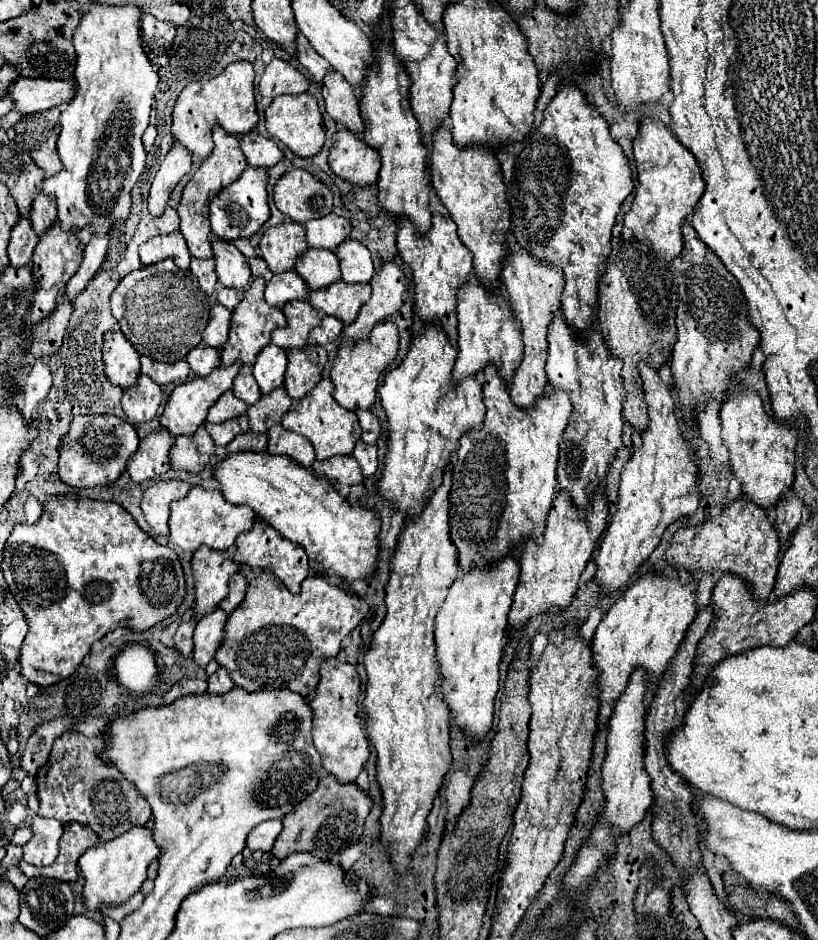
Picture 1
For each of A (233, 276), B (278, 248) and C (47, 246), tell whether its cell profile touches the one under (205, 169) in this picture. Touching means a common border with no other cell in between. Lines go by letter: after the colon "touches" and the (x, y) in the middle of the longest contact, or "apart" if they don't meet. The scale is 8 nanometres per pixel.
A: touches (211, 249)
B: apart
C: apart

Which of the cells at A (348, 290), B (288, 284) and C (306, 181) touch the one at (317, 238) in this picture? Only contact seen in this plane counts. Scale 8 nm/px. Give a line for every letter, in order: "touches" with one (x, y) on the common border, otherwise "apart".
A: apart
B: apart
C: touches (317, 218)

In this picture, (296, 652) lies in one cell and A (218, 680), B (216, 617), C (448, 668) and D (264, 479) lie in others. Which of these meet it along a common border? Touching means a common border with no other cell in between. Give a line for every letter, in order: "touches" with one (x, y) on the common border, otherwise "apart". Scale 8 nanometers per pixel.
A: touches (229, 674)
B: touches (223, 637)
C: apart
D: touches (319, 575)

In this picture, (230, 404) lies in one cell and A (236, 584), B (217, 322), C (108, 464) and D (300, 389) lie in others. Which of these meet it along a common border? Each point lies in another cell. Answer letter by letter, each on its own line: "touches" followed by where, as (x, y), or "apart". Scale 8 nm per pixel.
A: apart
B: apart
C: apart
D: apart

